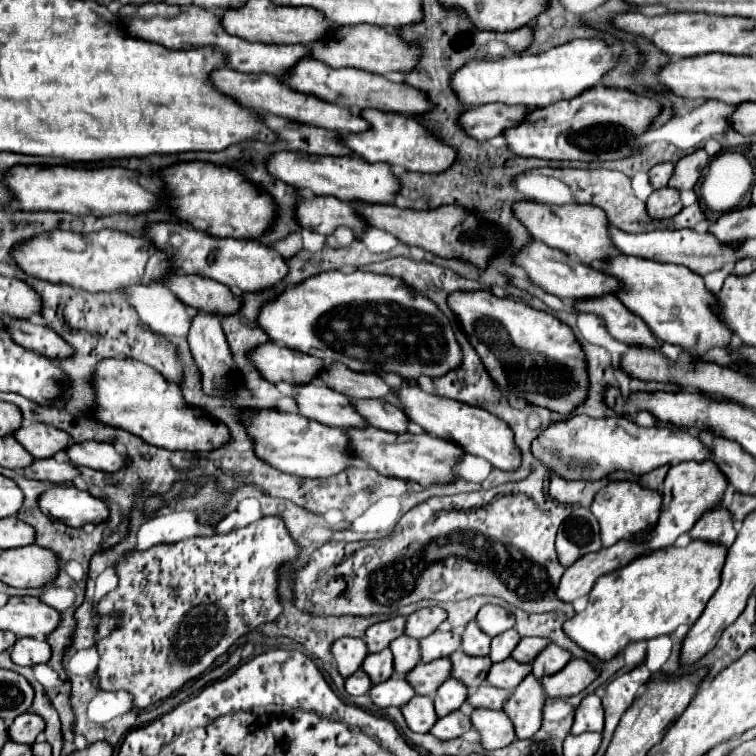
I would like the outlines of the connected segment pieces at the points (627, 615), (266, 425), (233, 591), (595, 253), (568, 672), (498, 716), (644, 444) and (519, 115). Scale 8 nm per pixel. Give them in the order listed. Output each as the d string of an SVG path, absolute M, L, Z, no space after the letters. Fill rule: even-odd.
M692 540L688 546L644 554L594 584L588 606L564 622L564 634L602 662L618 656L630 642L672 634L678 626L692 626L720 586L726 548Z
M242 408L240 422L246 428L248 438L254 442L254 454L280 472L306 478L324 478L350 466L348 436L340 428L330 428L278 408Z
M262 516L258 522L248 524L246 530L232 530L232 532L214 534L214 536L196 536L192 540L180 540L180 542L174 542L174 544L156 544L148 550L134 550L134 552L126 554L124 560L116 564L118 586L112 592L108 592L106 596L102 596L100 602L96 604L98 618L104 618L106 614L108 616L116 614L116 620L120 620L118 626L106 638L96 640L96 648L98 648L98 654L100 654L100 664L98 664L98 670L96 670L94 676L96 676L98 688L100 690L126 690L128 694L132 694L132 702L134 702L136 710L146 710L148 706L152 706L152 704L164 700L166 696L170 696L172 692L180 690L188 680L200 676L208 666L212 666L212 662L218 656L226 654L238 638L242 638L244 634L256 630L258 626L274 620L282 612L282 604L280 604L280 596L278 596L278 578L280 578L278 572L286 562L292 562L298 556L300 556L300 546L288 534L288 528L284 526L284 520L276 518L276 516Z
M518 200L512 204L514 216L528 228L532 238L558 248L574 258L578 258L582 264L596 266L596 262L602 262L608 258L608 248L612 248L612 242L608 238L608 218L604 210L598 206L588 204L542 204L534 200Z
M572 658L568 666L560 670L560 674L550 674L548 678L540 678L540 682L548 698L568 698L582 692L596 676L598 672L592 664L588 664L586 660Z
M476 708L472 712L470 720L472 720L472 728L478 730L478 734L480 734L480 744L486 750L504 748L504 746L508 746L510 742L516 740L514 726L502 710Z
M586 414L570 416L568 420L552 422L546 426L532 442L534 458L544 464L552 474L564 480L604 480L612 472L632 472L648 474L660 466L672 466L686 460L704 462L712 456L712 450L704 446L698 436L692 436L686 430L670 430L664 426L636 426L628 418L606 416L592 418Z
M484 104L468 108L464 114L460 114L460 128L474 140L490 140L498 136L504 128L520 124L528 110L528 106L504 104Z

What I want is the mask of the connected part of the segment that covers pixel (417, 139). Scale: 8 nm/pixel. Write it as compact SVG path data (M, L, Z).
M364 110L362 118L370 122L370 128L364 132L348 132L340 134L340 142L348 146L354 154L364 156L368 162L386 162L392 168L402 170L414 170L414 172L440 172L446 170L456 160L456 150L450 146L444 146L434 136L426 132L426 128L416 122L412 116L396 114L396 112L382 112L382 110Z

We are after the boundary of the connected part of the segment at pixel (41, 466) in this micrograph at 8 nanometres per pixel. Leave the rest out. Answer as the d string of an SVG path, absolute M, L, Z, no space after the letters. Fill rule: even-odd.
M38 458L32 462L32 466L26 466L22 474L32 480L46 480L52 484L62 484L78 476L78 470L70 462L64 462L62 458L48 458L48 460Z

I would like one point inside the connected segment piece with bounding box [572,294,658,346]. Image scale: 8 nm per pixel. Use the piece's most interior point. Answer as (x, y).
(623, 325)

